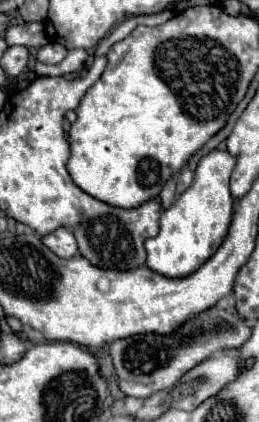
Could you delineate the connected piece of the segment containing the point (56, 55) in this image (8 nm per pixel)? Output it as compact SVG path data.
M49 43L49 45L45 45L45 47L41 47L37 51L37 61L47 63L47 65L57 65L57 63L61 63L65 59L65 55L67 55L67 49L63 45Z

